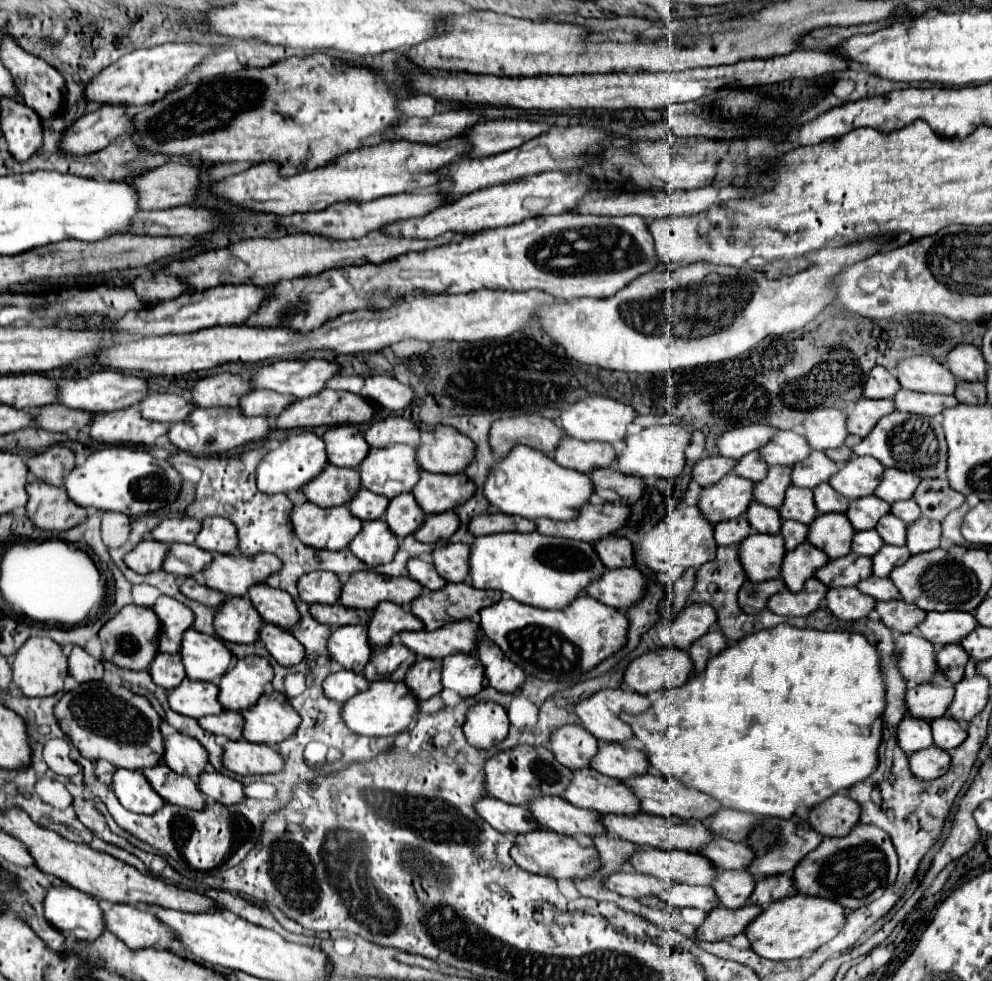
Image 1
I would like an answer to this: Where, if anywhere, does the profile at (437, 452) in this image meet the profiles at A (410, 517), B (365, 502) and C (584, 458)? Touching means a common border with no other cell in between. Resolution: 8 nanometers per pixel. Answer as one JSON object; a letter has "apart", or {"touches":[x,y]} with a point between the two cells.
{"A":"apart","B":"apart","C":"apart"}

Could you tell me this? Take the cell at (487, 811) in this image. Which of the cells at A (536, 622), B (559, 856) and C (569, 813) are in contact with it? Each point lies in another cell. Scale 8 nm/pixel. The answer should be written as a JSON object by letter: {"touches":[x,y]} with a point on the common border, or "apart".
{"A":"apart","B":{"touches":[528,831]},"C":{"touches":[531,816]}}

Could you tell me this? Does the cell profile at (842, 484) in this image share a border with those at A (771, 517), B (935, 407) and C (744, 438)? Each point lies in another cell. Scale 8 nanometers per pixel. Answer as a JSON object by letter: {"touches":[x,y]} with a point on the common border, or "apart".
{"A":"apart","B":"apart","C":"apart"}

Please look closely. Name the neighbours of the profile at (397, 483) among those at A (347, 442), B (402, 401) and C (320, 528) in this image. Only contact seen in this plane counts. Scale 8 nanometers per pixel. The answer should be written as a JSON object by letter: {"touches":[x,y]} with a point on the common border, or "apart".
{"A":{"touches":[363,458]},"B":"apart","C":"apart"}

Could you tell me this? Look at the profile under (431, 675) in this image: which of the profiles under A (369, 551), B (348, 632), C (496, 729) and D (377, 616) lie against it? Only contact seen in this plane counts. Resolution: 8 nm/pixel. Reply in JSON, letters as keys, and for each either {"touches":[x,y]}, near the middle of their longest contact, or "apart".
{"A":"apart","B":"apart","C":"apart","D":"apart"}

